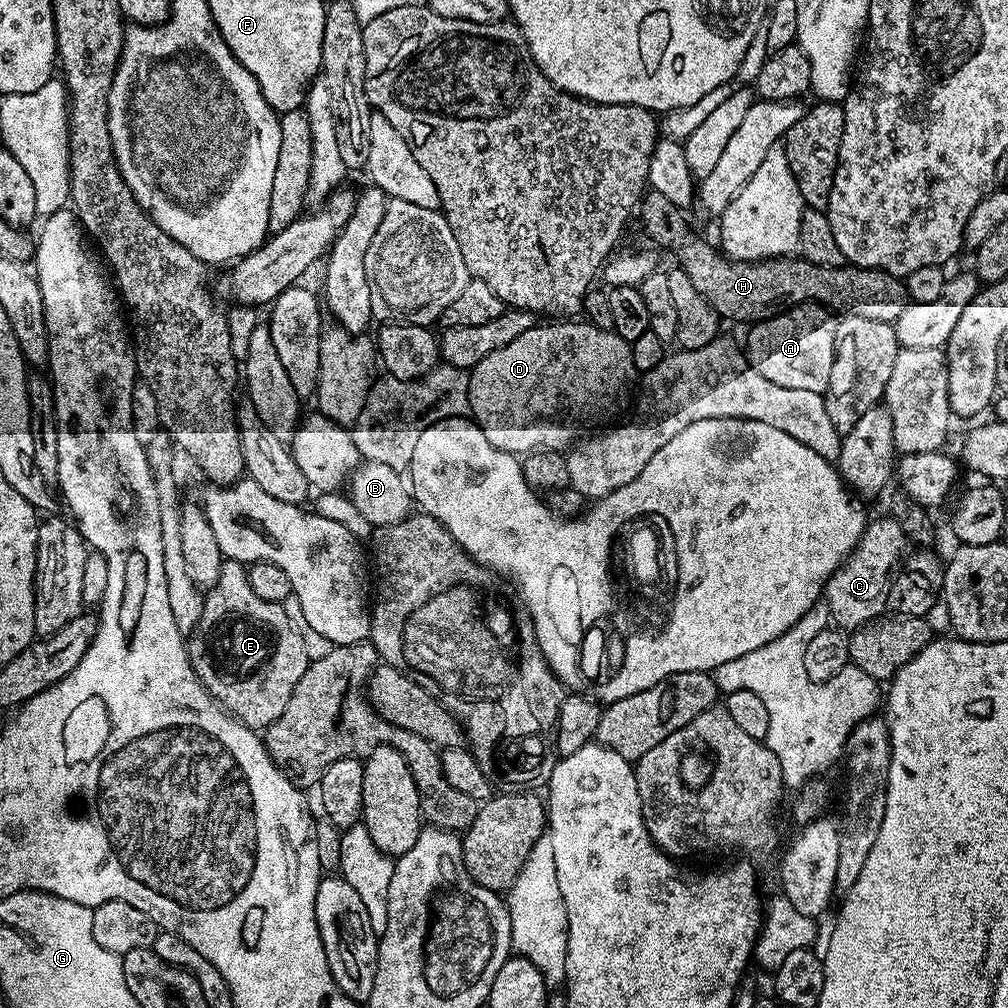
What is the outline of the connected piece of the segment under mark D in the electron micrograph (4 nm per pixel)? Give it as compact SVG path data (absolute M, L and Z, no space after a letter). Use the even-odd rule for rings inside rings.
M580 322L537 323L526 330L526 334L518 334L514 342L506 342L502 350L486 354L486 358L471 369L470 416L484 431L486 438L490 438L494 446L498 446L498 450L513 454L564 450L581 435L579 432L583 428L600 424L603 420L617 419L615 416L624 404L620 395L627 390L628 379L634 376L631 343L623 340L617 332L596 328L591 322L576 323Z

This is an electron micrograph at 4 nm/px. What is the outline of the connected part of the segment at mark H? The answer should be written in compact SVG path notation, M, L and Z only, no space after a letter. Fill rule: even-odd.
M649 191L643 197L638 208L638 216L644 219L644 232L660 248L676 255L675 263L694 282L694 290L714 306L714 310L725 321L737 320L740 324L751 326L761 320L769 320L801 304L813 303L821 308L831 310L840 316L857 316L858 318L874 318L874 322L886 322L895 325L896 319L908 308L907 283L899 276L891 276L882 270L873 268L857 268L845 266L818 266L803 258L745 258L731 260L715 243L707 244L700 236L692 236L692 228L688 225L685 213L680 207L670 202L665 195Z

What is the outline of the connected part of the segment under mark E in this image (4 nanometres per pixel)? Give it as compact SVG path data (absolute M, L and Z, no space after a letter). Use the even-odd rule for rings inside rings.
M224 560L216 583L207 589L202 618L187 637L192 668L213 700L244 725L263 730L282 718L298 678L310 663L302 634L294 630L283 604L258 598L248 581L248 569L237 560Z

